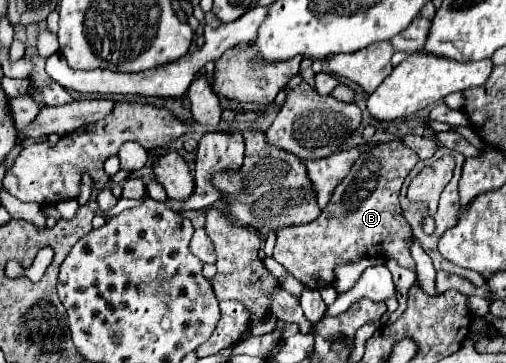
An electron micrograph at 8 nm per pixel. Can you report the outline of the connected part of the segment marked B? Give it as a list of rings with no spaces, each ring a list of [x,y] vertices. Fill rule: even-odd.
[[[393,138],[363,152],[351,166],[351,173],[336,186],[327,208],[315,222],[277,230],[273,258],[307,288],[333,284],[335,266],[373,256],[395,258],[399,266],[415,272],[415,260],[411,258],[409,244],[405,242],[411,234],[411,226],[403,218],[399,190],[405,176],[417,162],[419,156],[407,148],[401,138]],[[350,185],[351,194],[345,194]]]

